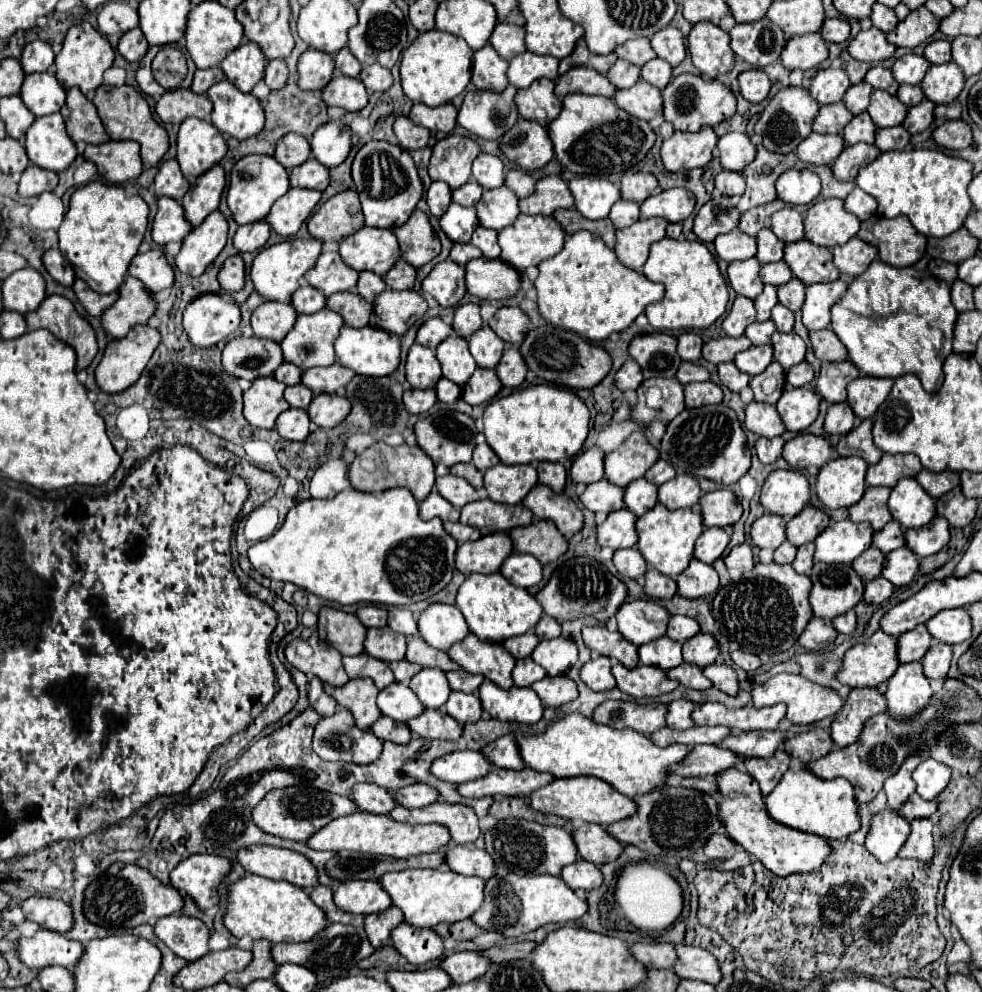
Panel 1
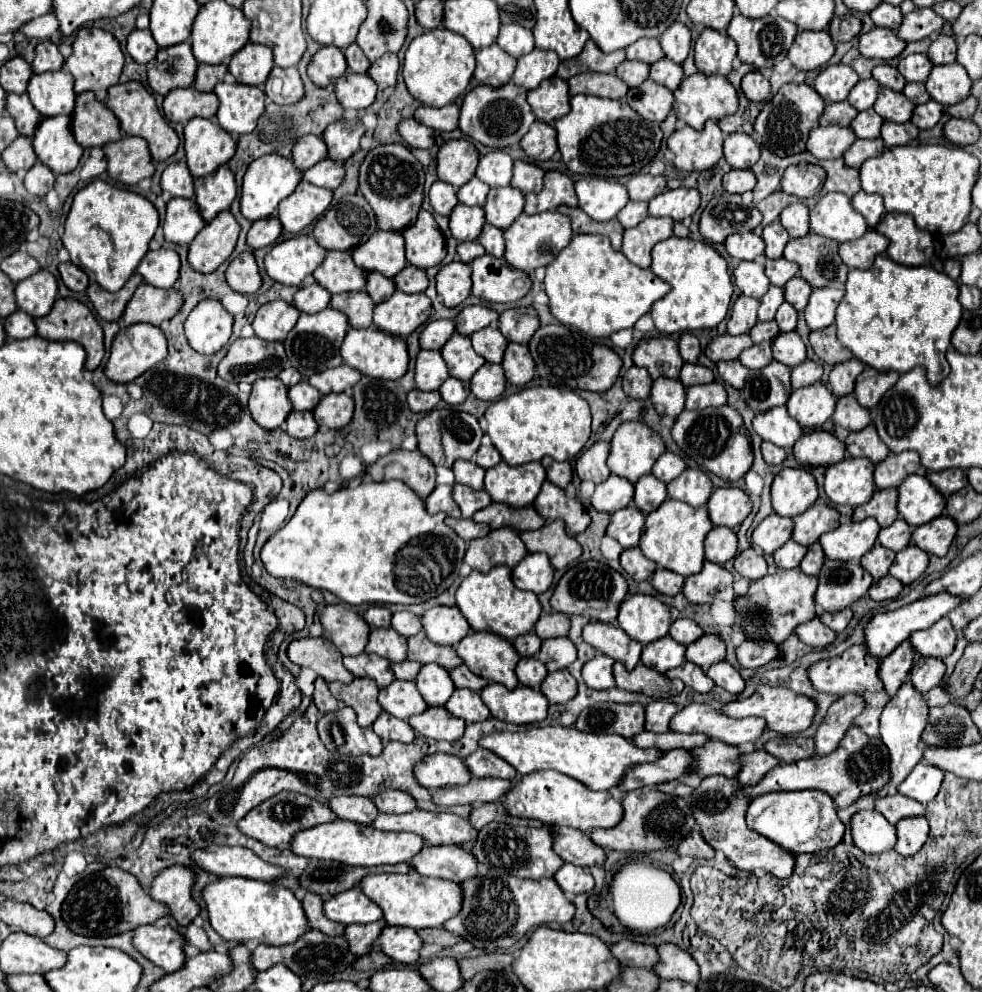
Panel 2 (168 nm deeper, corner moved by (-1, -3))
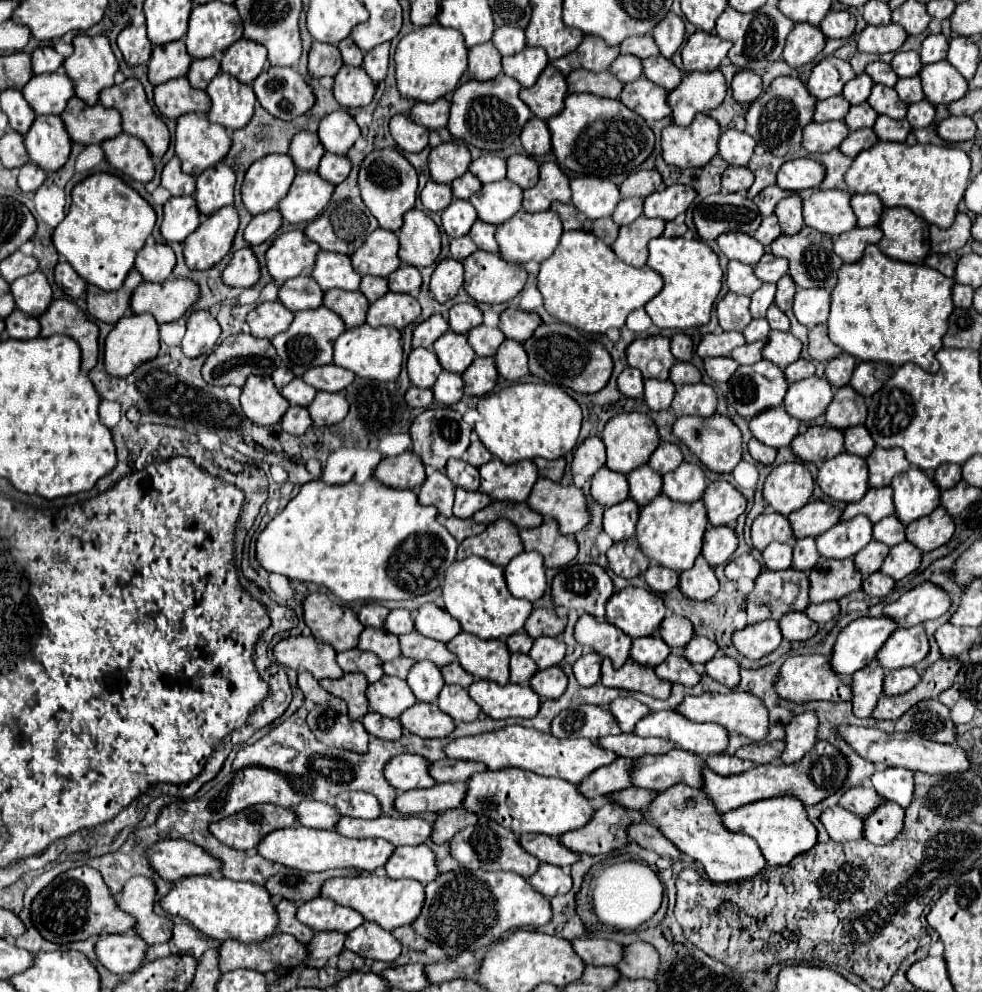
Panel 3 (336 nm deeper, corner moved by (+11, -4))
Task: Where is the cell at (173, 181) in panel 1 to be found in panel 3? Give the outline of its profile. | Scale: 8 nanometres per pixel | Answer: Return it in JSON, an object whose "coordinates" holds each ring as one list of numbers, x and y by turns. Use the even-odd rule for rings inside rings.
{"coordinates":[[173,157,163,173,161,173,161,185,165,189,171,191,171,195,193,195,195,191,195,177,191,175,185,175,181,171,181,161,177,157]]}

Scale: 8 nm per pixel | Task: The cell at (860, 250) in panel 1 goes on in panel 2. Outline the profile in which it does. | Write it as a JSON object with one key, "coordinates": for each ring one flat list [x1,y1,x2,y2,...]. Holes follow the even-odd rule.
{"coordinates":[[867,230,867,234,863,234,861,238,841,244,839,256,849,268,869,270,873,266,875,256,881,254,887,248,887,244,889,244,889,240,883,234,879,234,875,230]]}

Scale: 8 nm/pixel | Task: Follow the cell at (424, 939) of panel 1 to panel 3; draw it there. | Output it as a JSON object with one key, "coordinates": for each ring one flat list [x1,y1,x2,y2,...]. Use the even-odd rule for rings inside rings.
{"coordinates":[[365,921,351,933,347,933,345,949,361,955,363,959,375,961,395,961,401,953,401,943,377,923]]}

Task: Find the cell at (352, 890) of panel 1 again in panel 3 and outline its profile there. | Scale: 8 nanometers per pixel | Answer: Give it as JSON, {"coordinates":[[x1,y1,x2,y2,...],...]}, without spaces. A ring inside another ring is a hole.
{"coordinates":[[315,897,299,905,297,919,313,931,339,931,339,933,349,933,365,921,357,911,341,907,325,897]]}

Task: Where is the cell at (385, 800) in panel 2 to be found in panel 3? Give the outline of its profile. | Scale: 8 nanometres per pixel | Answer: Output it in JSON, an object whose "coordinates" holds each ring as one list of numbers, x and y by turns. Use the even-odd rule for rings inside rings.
{"coordinates":[[351,791,345,795,337,795,335,809,345,817,375,819,381,815,381,805,371,793,365,793,365,791]]}

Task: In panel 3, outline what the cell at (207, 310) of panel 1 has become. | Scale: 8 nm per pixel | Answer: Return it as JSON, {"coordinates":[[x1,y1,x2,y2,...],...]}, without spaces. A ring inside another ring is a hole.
{"coordinates":[[193,311,187,319,187,333,181,341,181,349,187,357,207,355,213,351,219,335,221,327,209,311]]}

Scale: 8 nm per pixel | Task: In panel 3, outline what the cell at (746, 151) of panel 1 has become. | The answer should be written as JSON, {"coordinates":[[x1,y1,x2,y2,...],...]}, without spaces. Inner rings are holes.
{"coordinates":[[727,129,719,137,719,155,729,165,747,165,755,149,755,141,751,135,739,129]]}

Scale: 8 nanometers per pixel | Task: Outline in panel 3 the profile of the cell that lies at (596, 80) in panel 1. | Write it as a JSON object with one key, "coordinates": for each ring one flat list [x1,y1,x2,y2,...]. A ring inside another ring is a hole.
{"coordinates":[[577,69,567,75,567,83,569,83,569,93,593,93,599,97,617,99,619,93,623,91,623,83,609,71,593,73,593,71]]}

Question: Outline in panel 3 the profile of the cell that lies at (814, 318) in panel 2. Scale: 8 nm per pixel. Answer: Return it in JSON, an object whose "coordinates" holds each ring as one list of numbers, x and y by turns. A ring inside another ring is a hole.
{"coordinates":[[799,289,795,295,793,313,805,327,827,323,829,291,827,289]]}

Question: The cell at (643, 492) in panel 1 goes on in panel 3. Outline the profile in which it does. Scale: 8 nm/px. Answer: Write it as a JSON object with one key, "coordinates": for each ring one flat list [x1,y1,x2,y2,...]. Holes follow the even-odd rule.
{"coordinates":[[649,465,637,467,627,475,627,479,629,479,629,497,639,507,651,503,651,499,657,497,663,487,663,477,657,475,657,471,653,471]]}

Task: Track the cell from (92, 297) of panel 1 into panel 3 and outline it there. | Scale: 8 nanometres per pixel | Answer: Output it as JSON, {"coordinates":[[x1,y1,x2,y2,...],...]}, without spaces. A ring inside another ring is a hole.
{"coordinates":[[131,269,123,287,117,291,97,291,93,285,87,287,87,307,89,313,105,323,117,323,131,309,131,295,135,287,141,283,141,273]]}

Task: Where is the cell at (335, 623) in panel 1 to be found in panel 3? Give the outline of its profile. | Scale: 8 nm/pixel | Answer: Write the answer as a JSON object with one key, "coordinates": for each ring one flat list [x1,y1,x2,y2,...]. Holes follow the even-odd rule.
{"coordinates":[[311,593,303,601,303,619,313,637,329,643,337,653,357,647,363,631,355,611,331,601,323,593]]}

